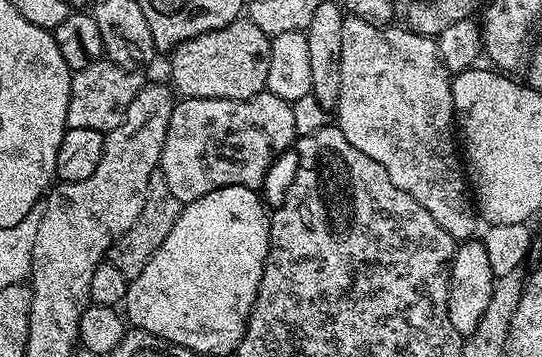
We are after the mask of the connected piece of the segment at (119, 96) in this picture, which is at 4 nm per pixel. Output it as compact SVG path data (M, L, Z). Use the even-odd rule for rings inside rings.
M105 58L98 60L95 64L84 66L84 70L73 73L70 77L67 128L87 128L88 130L96 130L105 134L116 126L120 126L128 106L132 106L132 98L136 98L136 94L144 87L142 76L143 73L141 71L121 68Z

